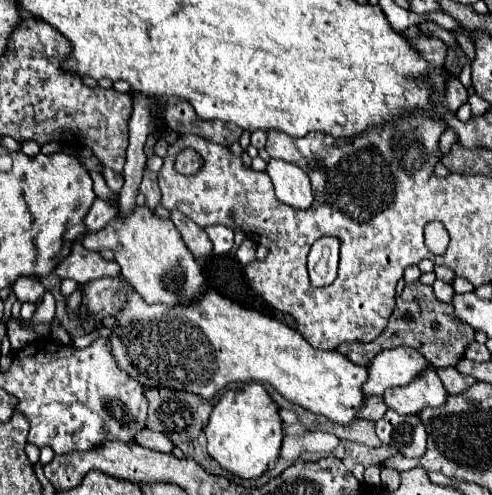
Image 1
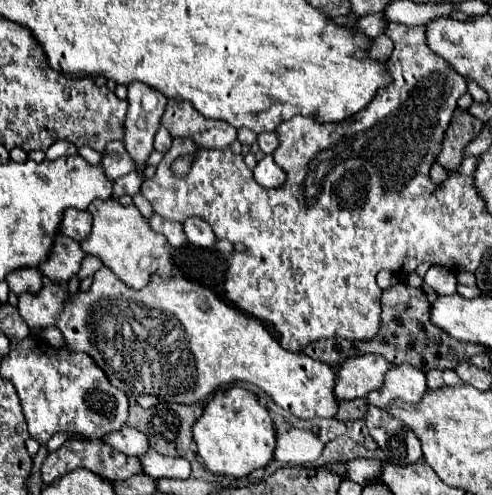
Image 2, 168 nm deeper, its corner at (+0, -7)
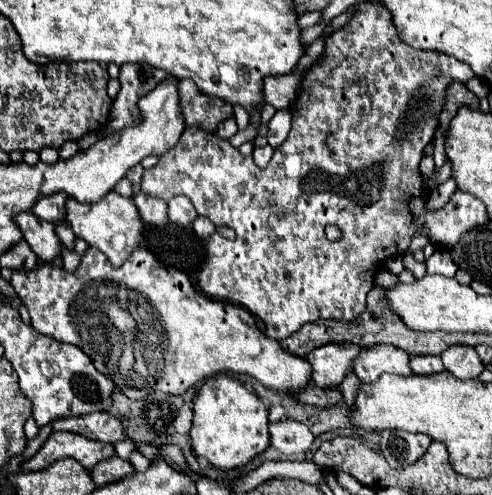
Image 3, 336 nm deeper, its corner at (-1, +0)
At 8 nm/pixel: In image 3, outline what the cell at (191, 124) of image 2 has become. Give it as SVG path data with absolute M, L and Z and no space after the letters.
M193 80L179 82L181 110L187 126L199 126L207 132L215 132L219 122L233 116L233 106L217 100L217 96L205 96Z

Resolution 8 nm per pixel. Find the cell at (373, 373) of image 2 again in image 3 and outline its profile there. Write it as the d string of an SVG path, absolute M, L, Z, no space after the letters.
M325 344L317 352L305 356L313 368L313 384L321 388L335 388L351 370L353 358L361 352L355 344Z

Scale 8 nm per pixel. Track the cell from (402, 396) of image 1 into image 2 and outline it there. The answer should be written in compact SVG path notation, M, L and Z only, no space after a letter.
M396 365L392 367L392 371L388 371L384 387L368 395L368 403L380 409L388 409L390 403L396 399L402 399L406 403L418 403L422 395L426 395L426 391L428 383L424 371L410 365Z

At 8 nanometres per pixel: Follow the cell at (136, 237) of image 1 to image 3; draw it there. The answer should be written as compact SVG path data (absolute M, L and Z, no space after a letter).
M113 190L99 202L89 204L81 204L69 196L65 202L65 220L77 238L83 238L89 246L99 248L113 266L119 266L141 244L143 238L143 224L133 198L123 198Z

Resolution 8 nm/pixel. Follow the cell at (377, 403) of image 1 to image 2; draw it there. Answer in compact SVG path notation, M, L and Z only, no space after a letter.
M352 399L352 401L340 401L340 409L338 409L338 419L340 421L356 421L356 419L364 419L366 415L366 399Z

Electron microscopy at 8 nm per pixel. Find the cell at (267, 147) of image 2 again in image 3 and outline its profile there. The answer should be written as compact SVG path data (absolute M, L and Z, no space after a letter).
M277 110L277 114L269 122L269 132L267 132L269 146L273 146L273 148L281 146L283 140L287 138L289 130L291 130L291 112L289 110Z

